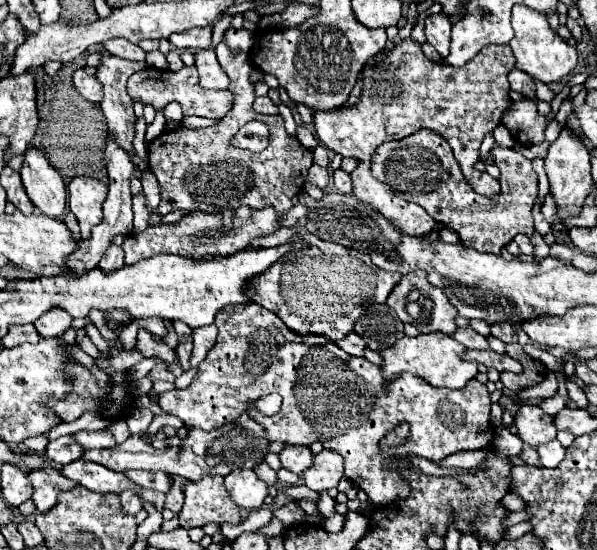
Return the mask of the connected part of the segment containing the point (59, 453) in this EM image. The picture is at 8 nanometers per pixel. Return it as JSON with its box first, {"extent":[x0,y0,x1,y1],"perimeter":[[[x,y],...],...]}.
{"extent":[46,436,84,466],"perimeter":[[[62,436],[58,440],[52,440],[46,448],[46,458],[50,458],[60,466],[80,460],[82,454],[84,454],[84,448],[74,440],[74,436]]]}

